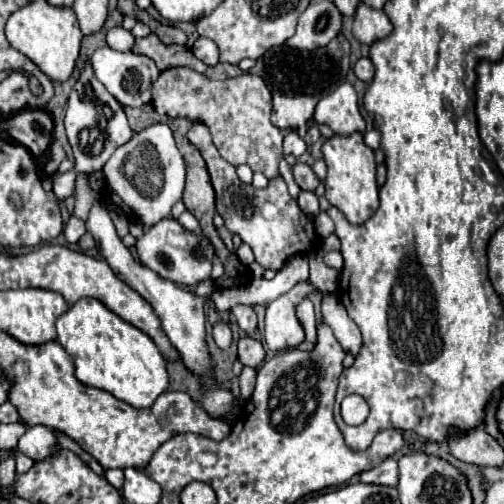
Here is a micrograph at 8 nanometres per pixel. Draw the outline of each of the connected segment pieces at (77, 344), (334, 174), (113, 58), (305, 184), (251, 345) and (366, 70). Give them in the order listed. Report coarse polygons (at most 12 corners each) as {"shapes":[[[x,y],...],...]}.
{"shapes":[[[94,298],[56,320],[76,378],[150,408],[168,388],[150,336]],[[360,132],[322,144],[326,198],[352,224],[378,208],[374,150]],[[110,46],[92,54],[96,78],[122,106],[150,104],[160,70]],[[308,164],[292,166],[294,182],[302,190],[314,190],[318,178]],[[250,336],[238,340],[238,358],[256,368],[264,362],[266,350]],[[360,58],[354,72],[360,80],[374,78],[374,64],[370,58]]]}

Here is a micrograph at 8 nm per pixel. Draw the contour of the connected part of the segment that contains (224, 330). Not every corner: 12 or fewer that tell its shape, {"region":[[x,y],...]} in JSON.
{"region":[[216,322],[212,336],[218,348],[226,350],[232,332],[226,322]]}

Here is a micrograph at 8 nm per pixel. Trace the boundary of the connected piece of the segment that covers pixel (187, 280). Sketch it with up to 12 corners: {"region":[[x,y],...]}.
{"region":[[164,218],[136,240],[142,266],[174,284],[208,280],[212,244]]}

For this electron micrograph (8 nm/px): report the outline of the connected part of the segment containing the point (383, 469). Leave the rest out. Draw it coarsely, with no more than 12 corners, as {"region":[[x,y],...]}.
{"region":[[386,458],[362,472],[364,484],[398,484],[398,464]]}

